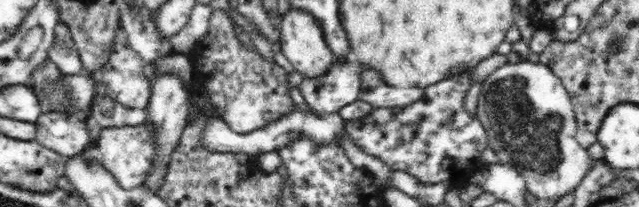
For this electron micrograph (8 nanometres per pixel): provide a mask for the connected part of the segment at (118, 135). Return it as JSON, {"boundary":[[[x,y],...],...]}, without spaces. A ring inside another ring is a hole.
{"boundary":[[[148,121],[138,126],[122,126],[120,128],[103,128],[99,133],[96,145],[102,155],[102,166],[116,177],[123,189],[133,189],[142,185],[150,167],[154,164],[156,152],[156,131]]]}

